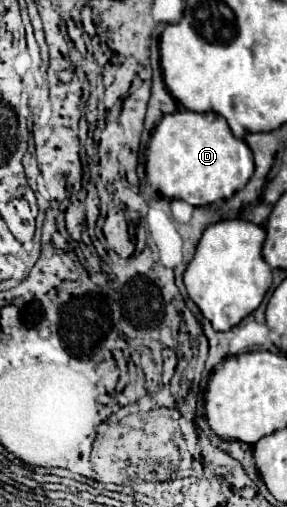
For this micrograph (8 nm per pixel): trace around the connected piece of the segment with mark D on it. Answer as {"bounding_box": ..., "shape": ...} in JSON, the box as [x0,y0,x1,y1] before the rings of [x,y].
{"bounding_box":[146,109,254,207],"shape":[[[180,109],[156,125],[146,151],[148,185],[168,197],[202,207],[218,199],[228,199],[240,191],[254,173],[250,147],[234,137],[226,119],[218,113],[198,113]]]}

